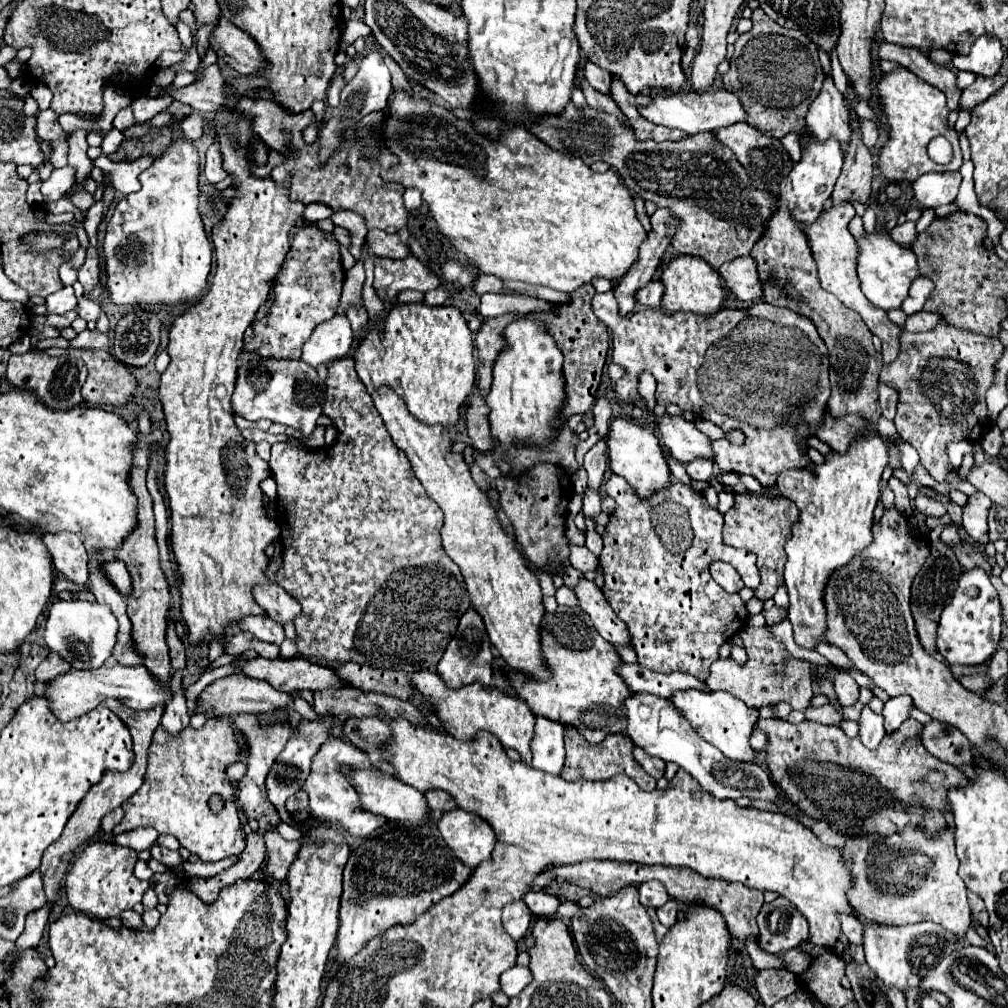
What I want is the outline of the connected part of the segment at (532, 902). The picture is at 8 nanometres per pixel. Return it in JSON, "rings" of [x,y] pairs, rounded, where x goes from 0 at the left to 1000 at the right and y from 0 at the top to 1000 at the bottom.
{"rings":[[[526,884],[524,890],[520,890],[524,902],[532,908],[532,910],[548,910],[552,908],[552,902],[556,898],[554,890],[550,888],[542,888],[540,884]]]}

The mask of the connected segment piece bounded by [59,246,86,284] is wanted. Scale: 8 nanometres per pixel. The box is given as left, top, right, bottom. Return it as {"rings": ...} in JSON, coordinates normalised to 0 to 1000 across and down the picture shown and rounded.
{"rings":[[[78,245],[70,258],[63,260],[59,266],[59,275],[63,281],[73,281],[76,279],[76,270],[84,259],[85,250],[82,245]]]}

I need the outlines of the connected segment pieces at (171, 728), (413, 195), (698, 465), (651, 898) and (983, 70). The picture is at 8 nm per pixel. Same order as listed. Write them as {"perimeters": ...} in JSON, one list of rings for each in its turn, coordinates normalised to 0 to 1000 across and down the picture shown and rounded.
{"perimeters":[[[[175,688],[175,691],[163,703],[161,721],[165,723],[165,727],[175,731],[181,723],[187,721],[187,717],[188,717],[188,707],[185,703],[185,691],[179,691],[179,688]]],[[[405,186],[403,191],[401,191],[401,203],[403,207],[409,211],[409,213],[415,213],[415,205],[419,201],[419,191],[411,186]]],[[[687,457],[681,461],[681,467],[688,477],[704,477],[708,471],[706,465],[708,465],[706,457]]],[[[641,874],[633,880],[635,884],[635,894],[637,898],[645,898],[645,900],[655,900],[659,898],[665,890],[661,886],[661,880],[655,874]]],[[[976,35],[964,45],[960,55],[946,55],[944,64],[950,70],[964,70],[974,76],[984,76],[994,64],[994,45],[988,37]]]]}

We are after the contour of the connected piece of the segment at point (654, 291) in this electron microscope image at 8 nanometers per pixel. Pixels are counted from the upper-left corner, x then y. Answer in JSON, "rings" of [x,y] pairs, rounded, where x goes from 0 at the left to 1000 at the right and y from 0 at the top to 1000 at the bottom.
{"rings":[[[645,279],[639,287],[635,287],[635,291],[633,291],[631,295],[633,295],[633,299],[635,299],[637,303],[655,307],[657,293],[659,293],[659,281],[657,281],[657,279]]]}

